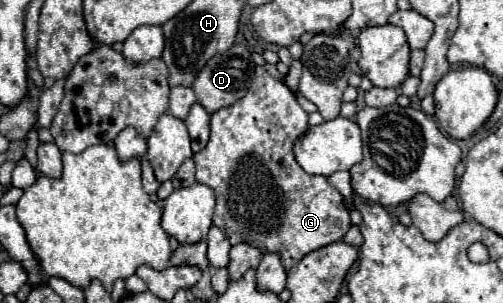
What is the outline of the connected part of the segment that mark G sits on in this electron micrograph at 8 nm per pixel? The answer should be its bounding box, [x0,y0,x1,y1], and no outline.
[193,66,351,270]

